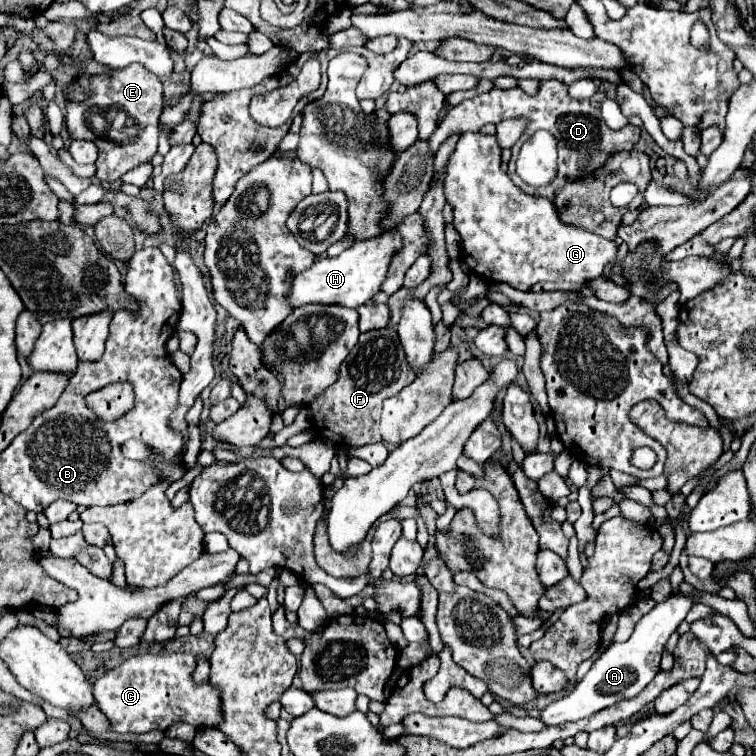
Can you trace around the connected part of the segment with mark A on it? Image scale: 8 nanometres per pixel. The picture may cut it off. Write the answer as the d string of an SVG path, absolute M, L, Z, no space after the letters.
M672 593L668 599L656 603L656 607L646 613L632 637L624 643L612 643L590 667L590 671L582 677L580 683L576 683L576 687L564 695L562 699L546 705L540 713L540 721L544 725L562 725L568 721L578 721L584 717L590 717L592 713L614 705L614 701L620 699L630 699L634 695L638 695L652 679L654 675L660 671L660 657L662 657L662 647L668 641L668 637L676 631L676 627L684 621L684 617L688 615L688 611L696 605L696 595L694 593Z

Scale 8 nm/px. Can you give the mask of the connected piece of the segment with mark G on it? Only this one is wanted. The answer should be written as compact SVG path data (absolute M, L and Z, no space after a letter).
M464 132L448 159L444 193L446 203L450 203L454 209L452 225L462 237L462 259L468 263L468 267L486 281L508 283L518 291L530 291L532 285L540 281L570 281L576 285L584 285L600 277L606 263L612 261L616 255L614 241L608 241L586 229L562 223L550 199L520 191L512 183L512 179L504 171L500 171L500 151L502 149L496 141L496 135Z

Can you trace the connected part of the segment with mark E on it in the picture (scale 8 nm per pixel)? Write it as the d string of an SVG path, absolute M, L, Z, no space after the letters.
M134 63L118 69L114 77L76 77L76 81L86 87L90 97L82 103L66 103L66 127L72 139L86 139L98 147L94 177L112 183L130 169L150 163L158 151L158 125L164 107L160 79Z

